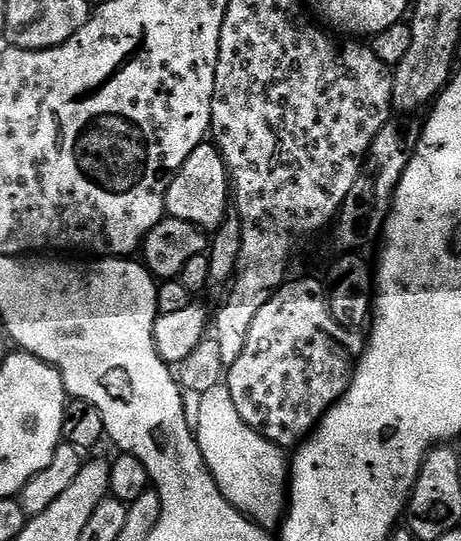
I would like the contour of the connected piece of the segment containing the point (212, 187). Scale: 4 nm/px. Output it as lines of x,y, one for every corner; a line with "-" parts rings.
204,142
189,154
189,158
181,167
179,173
171,179
167,191
166,215
173,220
196,224
204,230
214,230
227,219
229,215
229,177
223,155
219,153
214,143

